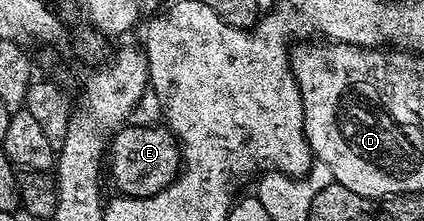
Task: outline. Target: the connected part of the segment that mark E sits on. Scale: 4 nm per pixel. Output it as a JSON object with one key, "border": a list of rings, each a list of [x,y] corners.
{"border":[[[126,124],[114,133],[107,149],[108,172],[109,169],[113,172],[116,192],[126,197],[150,197],[163,191],[172,181],[177,180],[182,164],[177,138],[160,124]]]}

